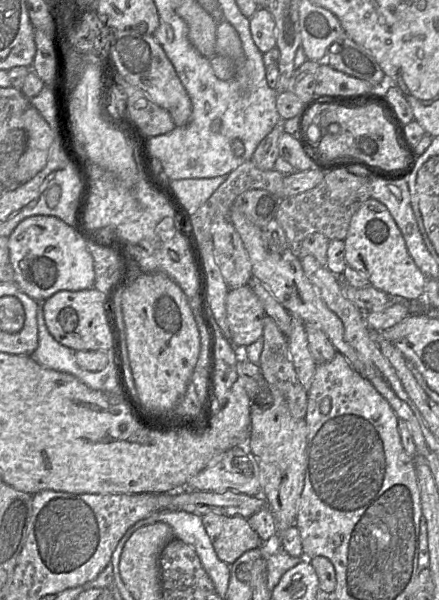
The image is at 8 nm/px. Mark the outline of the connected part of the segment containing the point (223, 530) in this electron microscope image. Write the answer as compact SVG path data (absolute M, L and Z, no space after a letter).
M208 513L202 516L202 523L218 558L228 565L233 564L246 551L257 549L263 545L263 541L252 529L246 518Z

